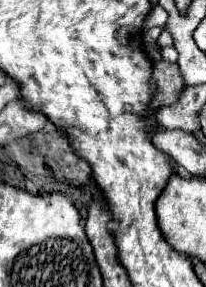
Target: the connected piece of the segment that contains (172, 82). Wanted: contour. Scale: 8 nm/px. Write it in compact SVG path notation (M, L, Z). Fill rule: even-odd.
M157 59L155 63L155 79L159 83L159 97L157 103L165 103L171 105L171 101L175 101L175 97L179 97L185 79L179 71L177 63L169 63L165 59Z

